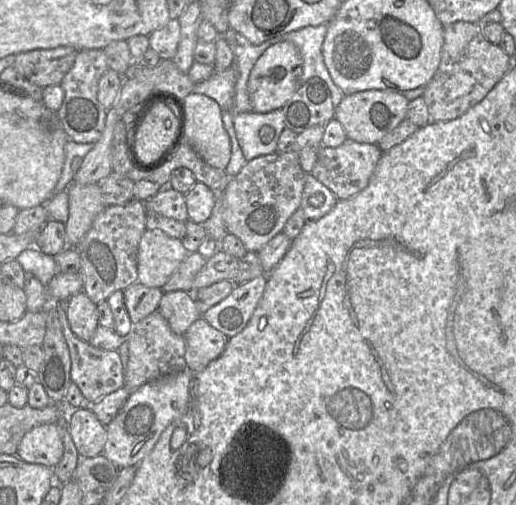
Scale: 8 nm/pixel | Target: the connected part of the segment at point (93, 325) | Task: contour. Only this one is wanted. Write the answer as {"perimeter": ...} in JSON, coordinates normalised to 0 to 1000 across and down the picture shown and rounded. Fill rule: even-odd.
{"perimeter":[[[157,576],[130,596],[130,628],[143,661],[171,677],[192,646],[190,608]]]}

